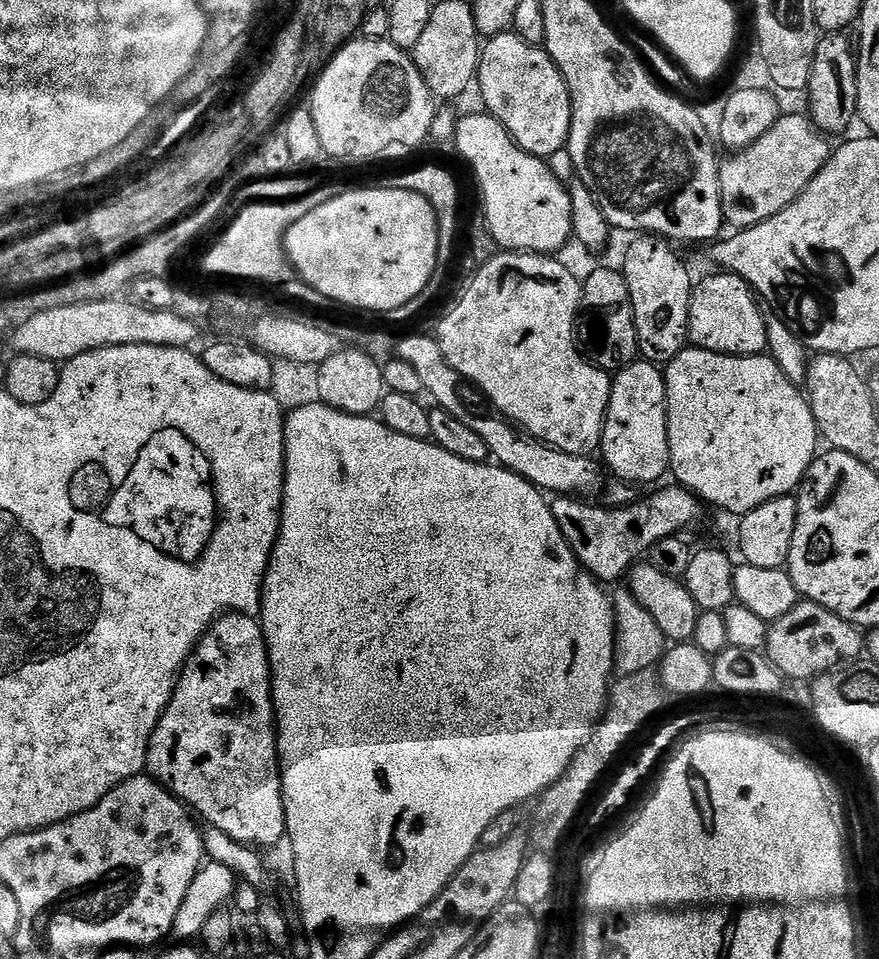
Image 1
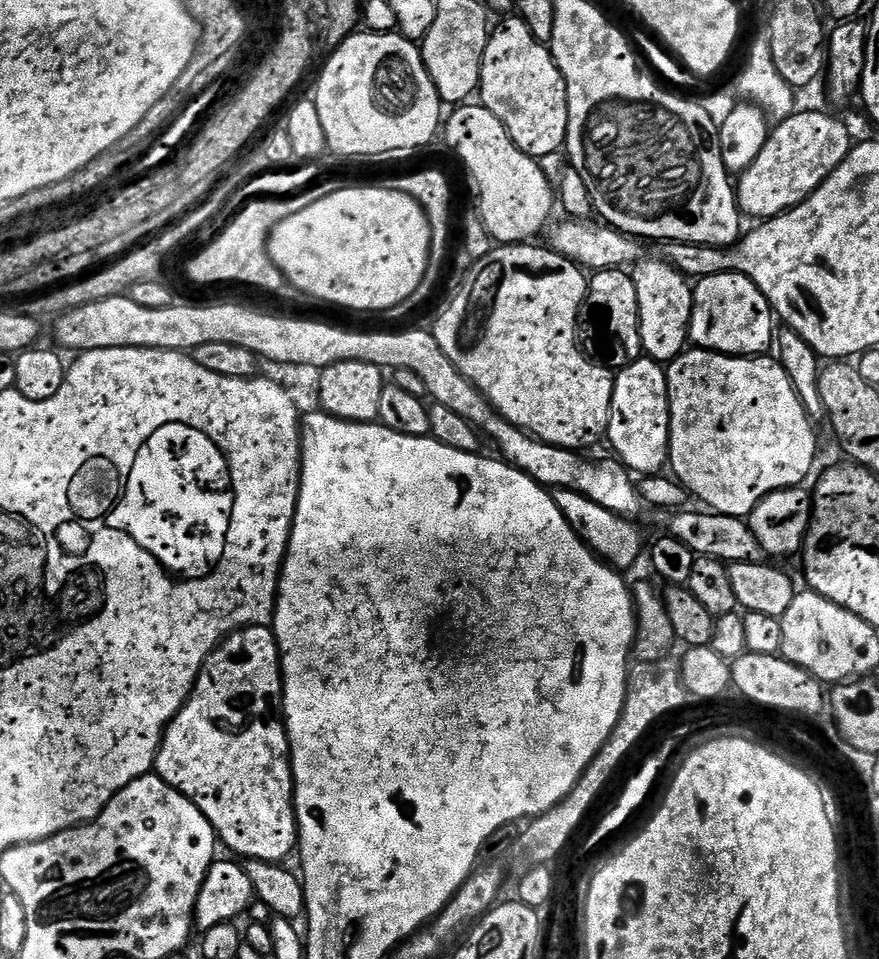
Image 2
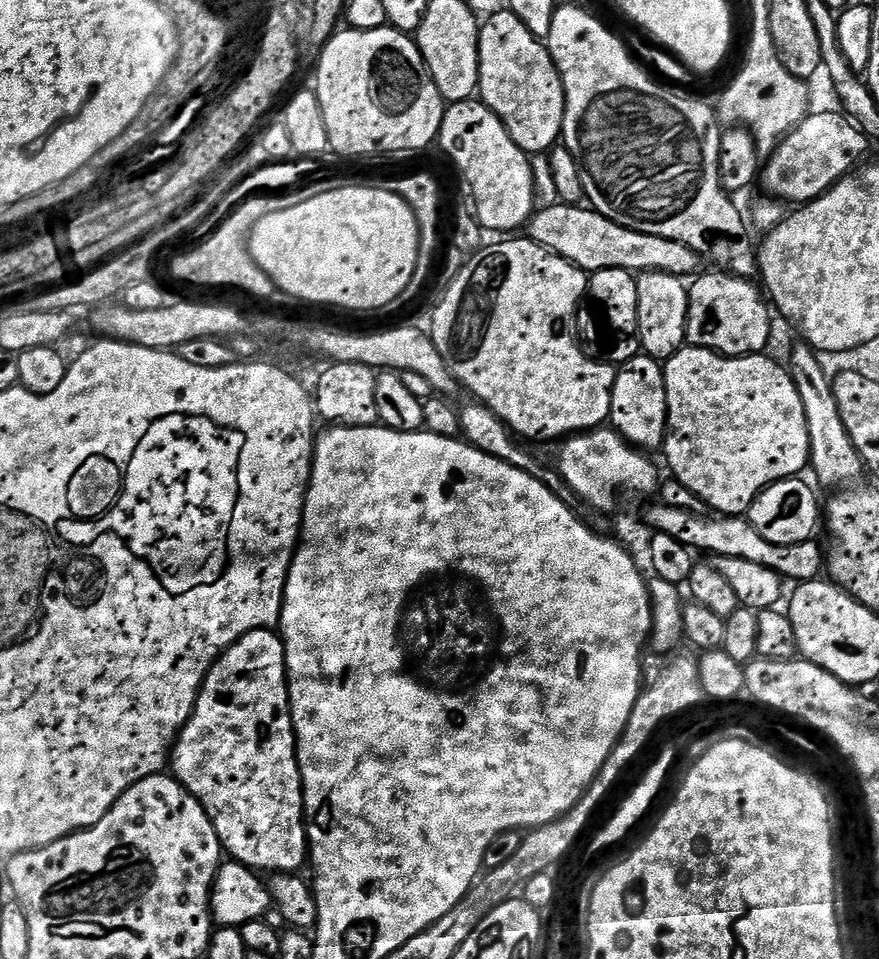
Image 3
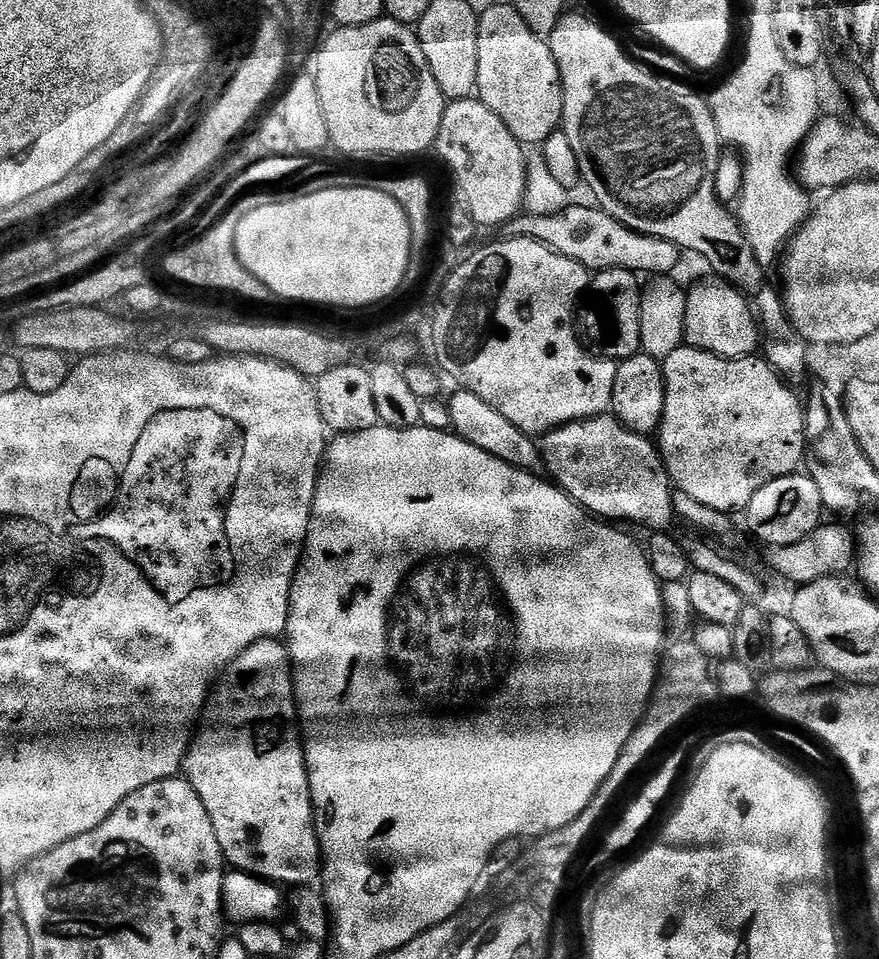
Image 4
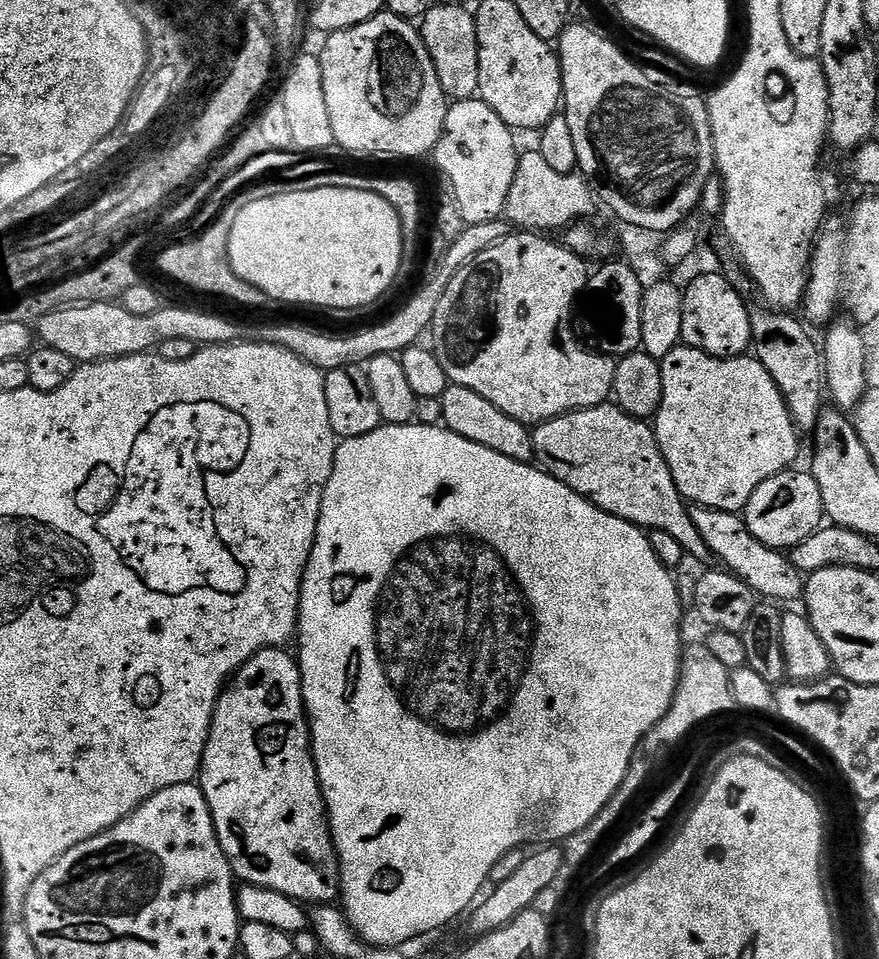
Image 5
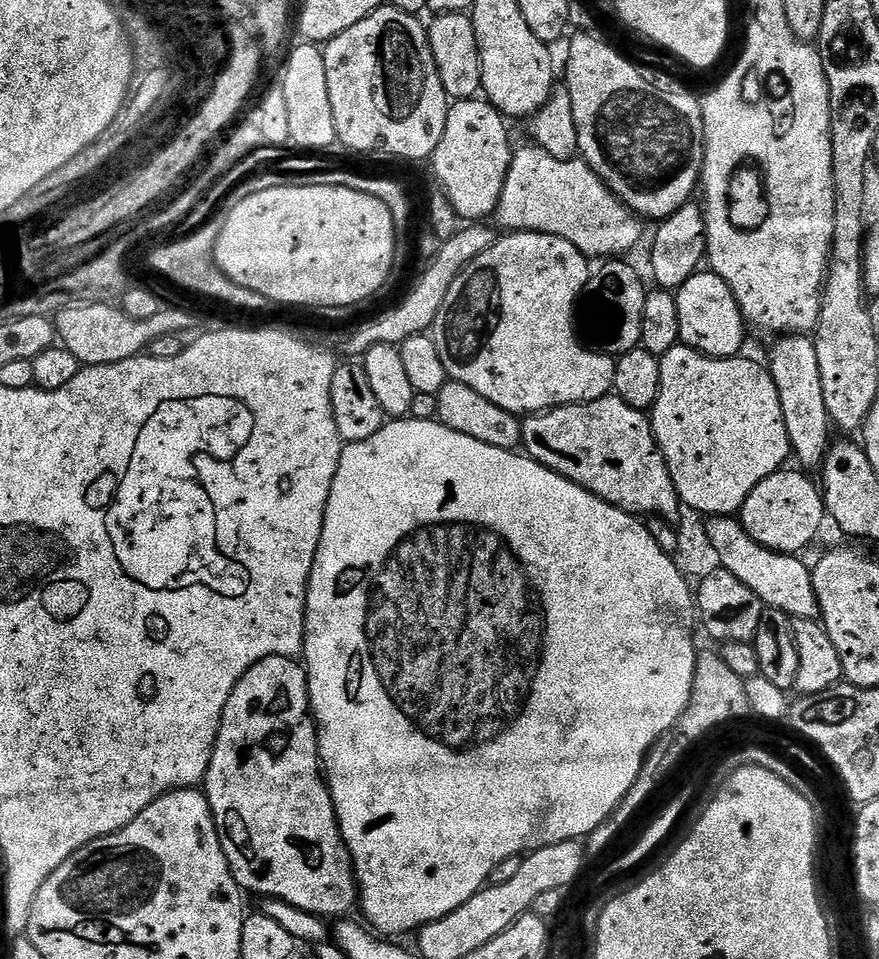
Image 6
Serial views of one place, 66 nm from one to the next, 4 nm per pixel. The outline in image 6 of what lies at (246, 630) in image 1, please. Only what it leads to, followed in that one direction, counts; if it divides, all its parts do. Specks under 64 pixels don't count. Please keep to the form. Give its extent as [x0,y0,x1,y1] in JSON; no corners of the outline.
[202,656,357,918]

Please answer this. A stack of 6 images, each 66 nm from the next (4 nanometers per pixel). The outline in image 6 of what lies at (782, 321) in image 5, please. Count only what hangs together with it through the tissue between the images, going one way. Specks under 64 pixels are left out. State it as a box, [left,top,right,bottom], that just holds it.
[766,334,834,470]

